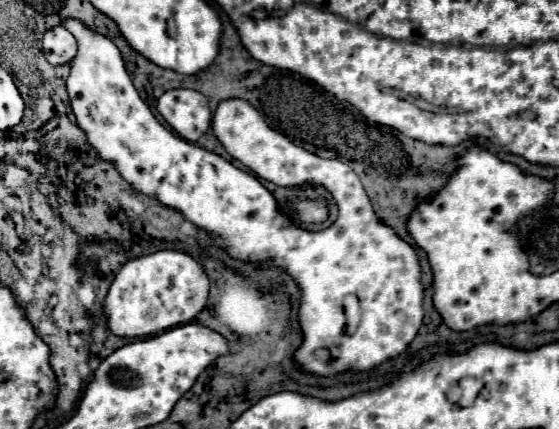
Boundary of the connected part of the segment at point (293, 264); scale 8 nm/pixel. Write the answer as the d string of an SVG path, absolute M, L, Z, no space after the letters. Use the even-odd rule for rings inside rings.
M64 19L60 25L62 25L64 29L68 29L68 31L76 37L76 41L78 41L78 53L76 53L76 57L70 61L70 75L68 75L68 79L66 79L66 91L68 91L68 97L70 97L72 111L74 111L74 115L76 115L76 123L78 123L78 127L84 131L88 145L94 147L94 151L98 153L98 157L100 157L102 161L110 161L110 163L118 169L120 177L122 177L124 181L128 181L130 187L132 187L134 191L138 191L138 193L142 193L142 195L148 195L148 197L152 197L152 199L158 199L160 205L180 211L180 213L182 213L188 221L192 221L198 229L204 229L204 231L210 235L212 245L224 249L232 259L254 261L260 269L266 269L266 267L282 267L284 273L290 275L290 277L294 279L294 283L300 287L302 299L300 299L300 307L298 307L298 321L300 321L300 329L302 329L302 345L294 351L294 367L296 367L296 369L300 369L300 371L304 371L304 373L314 373L314 375L320 375L320 377L334 377L334 375L340 375L340 373L346 373L346 371L350 371L350 373L368 373L368 371L378 369L378 367L384 365L386 361L396 359L398 355L402 355L402 353L408 349L408 345L414 341L414 337L416 337L416 333L418 333L418 329L420 329L420 325L422 325L422 317L424 317L424 309L422 309L422 299L424 299L422 285L420 285L420 283L410 283L412 279L402 279L402 281L398 279L398 281L396 281L396 279L382 279L382 277L384 277L384 273L390 273L390 275L394 273L394 275L398 275L400 271L410 271L410 275L414 275L414 271L420 271L418 255L416 255L416 251L414 251L408 243L404 243L388 225L380 223L380 219L374 215L374 209L370 207L370 201L368 201L368 197L366 197L366 193L364 193L364 187L362 187L360 179L358 179L356 173L350 169L350 165L346 165L346 163L342 163L342 161L338 159L323 159L314 153L302 149L302 147L298 147L298 145L294 145L294 143L292 143L290 139L286 139L282 133L274 131L274 129L262 119L262 115L260 115L250 103L246 103L246 99L224 99L224 101L218 103L218 107L216 107L216 111L214 111L214 117L212 117L212 131L214 131L214 137L224 145L224 149L226 149L234 159L238 159L242 165L246 165L250 171L254 171L260 179L266 179L266 181L270 181L270 183L274 183L274 185L278 185L278 187L286 187L286 189L318 189L320 185L323 185L330 190L338 205L338 219L336 219L330 227L326 227L326 229L322 229L322 231L308 231L308 229L302 229L300 225L296 225L296 223L280 209L276 197L274 197L266 187L262 187L262 183L258 181L256 175L250 175L250 173L242 171L240 167L236 167L234 163L226 161L224 157L220 157L220 155L216 155L216 153L210 153L210 151L206 151L206 149L202 149L202 147L190 145L190 143L184 141L182 137L176 137L172 131L168 131L168 129L154 117L154 113L150 111L150 107L140 99L140 95L138 95L138 91L134 89L132 79L130 79L130 75L128 75L128 71L126 71L126 65L124 65L124 59L122 59L122 55L120 55L120 49L118 49L108 37L104 37L102 33L90 29L90 27L84 25L80 19ZM398 287L402 289L402 293L404 293L402 297L404 297L404 299L398 299L398 297L394 295L394 291L396 291ZM348 293L356 295L358 301L360 301L360 305L362 305L362 323L360 323L362 329L358 327L352 335L348 335L346 329L344 329L346 317L344 317L342 299L344 299Z

